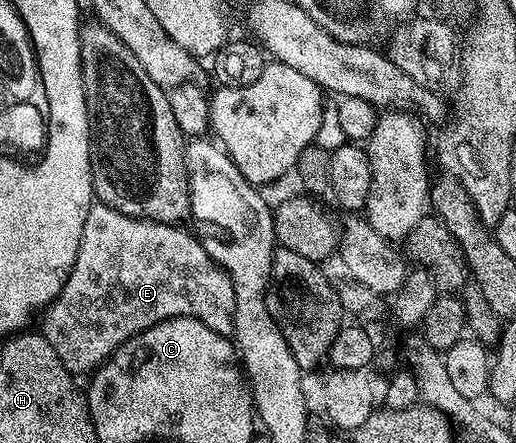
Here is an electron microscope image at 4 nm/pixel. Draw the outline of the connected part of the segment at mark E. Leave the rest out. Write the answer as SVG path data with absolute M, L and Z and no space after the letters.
M92 203L85 218L77 258L65 286L45 309L47 317L41 331L73 374L94 373L126 340L174 316L193 316L215 332L230 333L235 326L233 282L227 276L226 268L217 263L212 253L211 256L203 249L202 242L178 223L130 216L108 204Z

